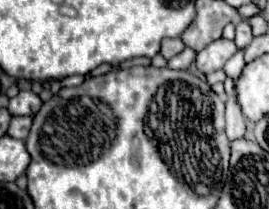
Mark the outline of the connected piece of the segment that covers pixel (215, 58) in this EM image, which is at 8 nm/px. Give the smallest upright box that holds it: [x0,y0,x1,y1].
[196,39,238,75]

